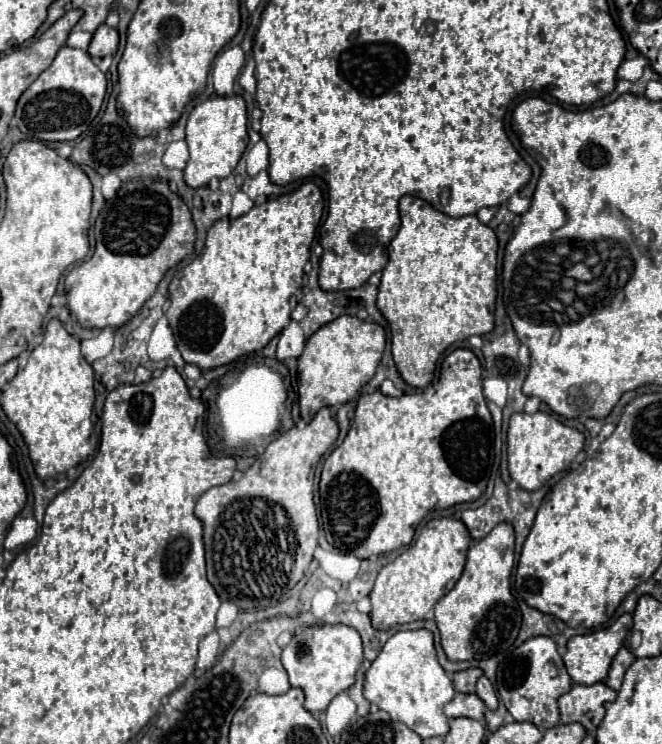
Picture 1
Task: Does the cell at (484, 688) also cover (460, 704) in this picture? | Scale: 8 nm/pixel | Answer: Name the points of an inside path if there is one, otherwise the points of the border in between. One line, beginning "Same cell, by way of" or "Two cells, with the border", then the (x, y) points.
Two cells, with the border (475, 693), (482, 699), (483, 705), (486, 705), (487, 709)

